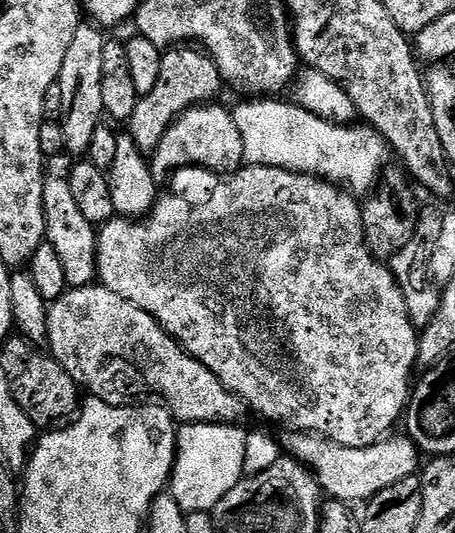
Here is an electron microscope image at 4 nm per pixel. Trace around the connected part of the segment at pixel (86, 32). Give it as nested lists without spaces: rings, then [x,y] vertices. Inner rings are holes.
[[[81,21],[78,32],[74,32],[74,41],[66,52],[66,60],[62,60],[58,90],[64,93],[64,149],[68,154],[80,154],[76,156],[87,155],[90,140],[94,140],[94,132],[105,117],[102,104],[102,48],[106,35],[99,29],[103,30],[91,21]]]

